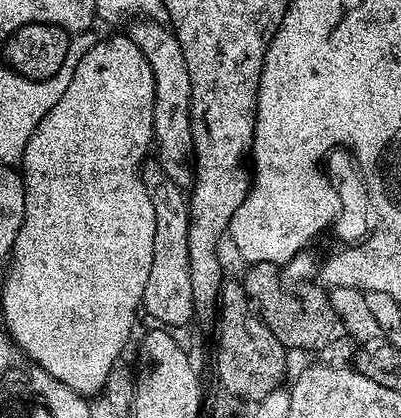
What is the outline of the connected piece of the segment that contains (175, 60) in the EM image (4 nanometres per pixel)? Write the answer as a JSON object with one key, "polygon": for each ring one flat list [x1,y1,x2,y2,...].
{"polygon":[[138,19,129,26,128,35,132,39,132,43,136,43,136,47,140,47,140,51,144,51,144,55,152,67,152,75,154,76,153,148,156,150,156,159,164,167,164,171,168,174,168,179,172,179,172,183,176,183,181,189,186,191,194,184,194,165,191,164,194,155,194,140,192,139,194,124,190,118,192,79,188,79,188,63,184,59,184,51,174,35,173,28,163,25,154,19]]}

